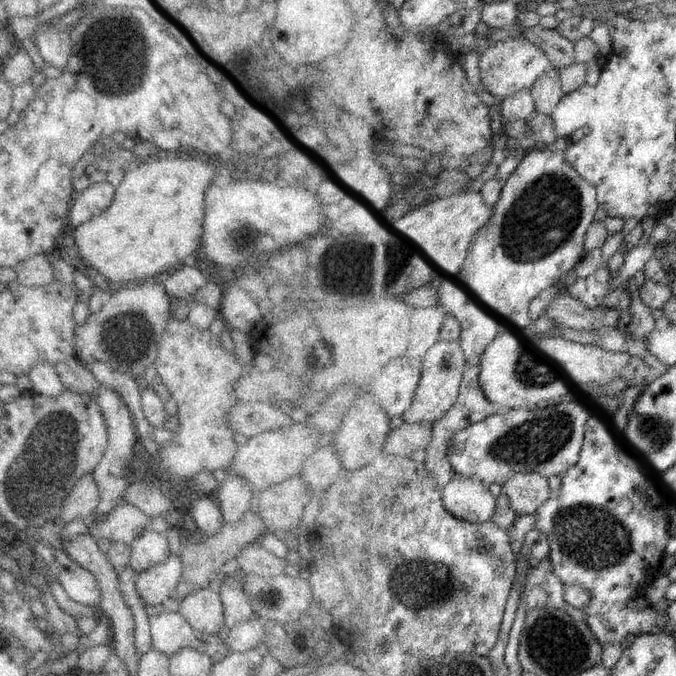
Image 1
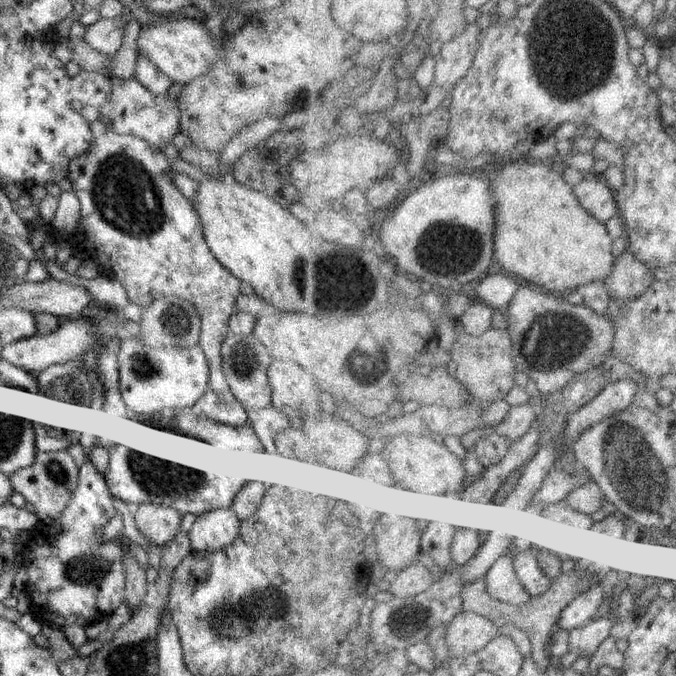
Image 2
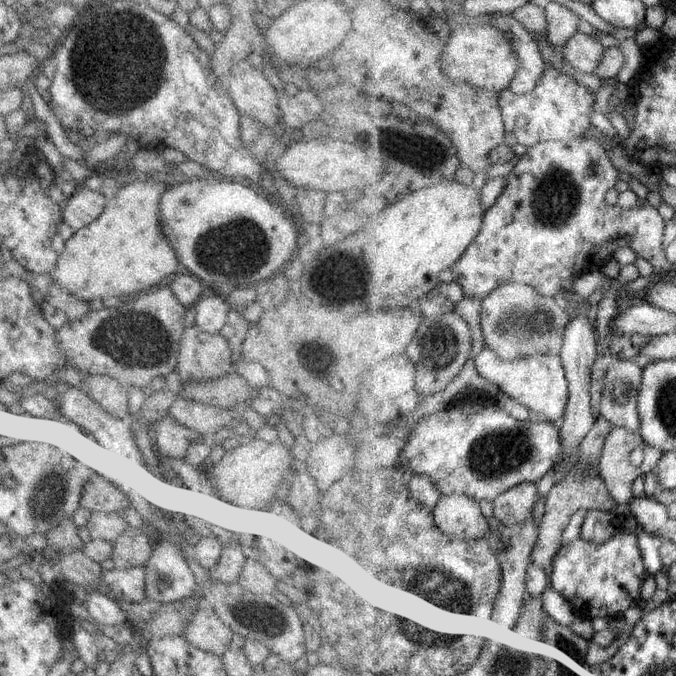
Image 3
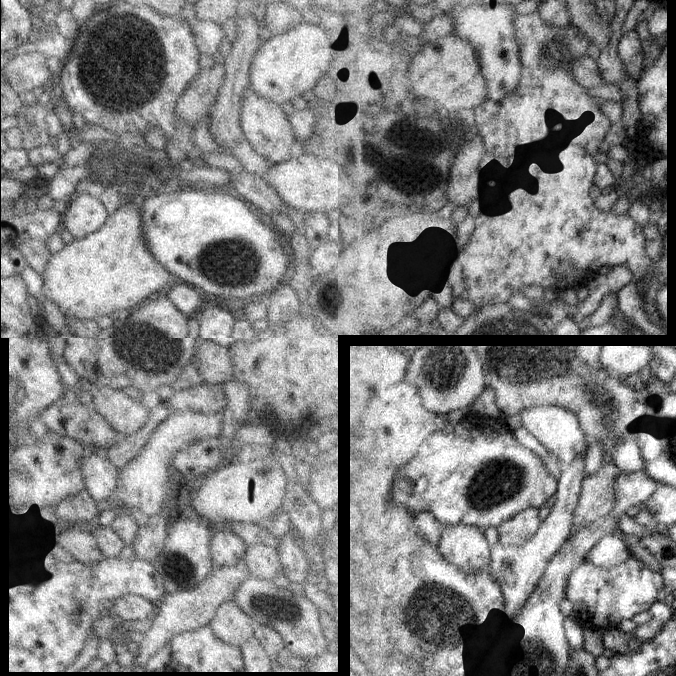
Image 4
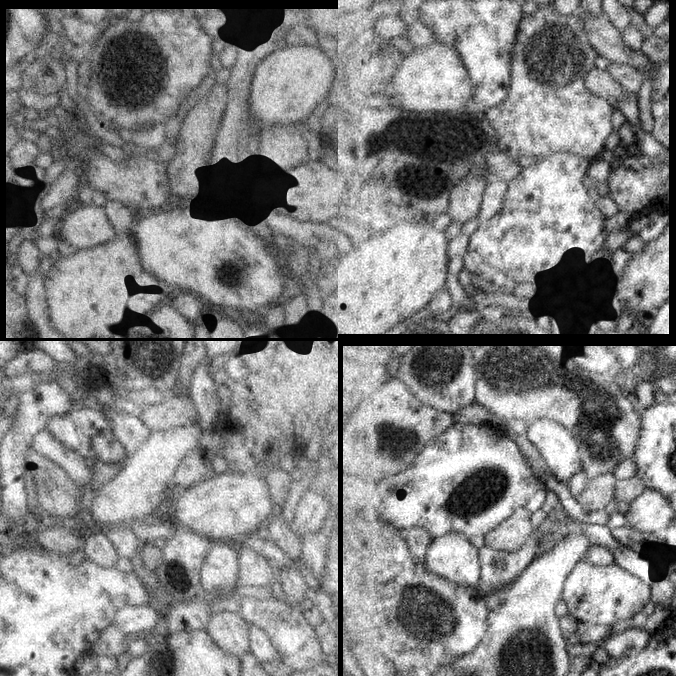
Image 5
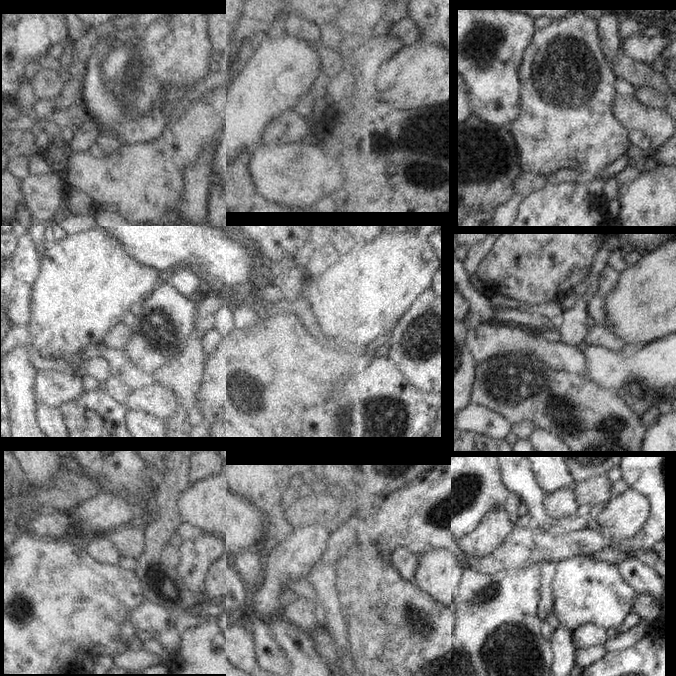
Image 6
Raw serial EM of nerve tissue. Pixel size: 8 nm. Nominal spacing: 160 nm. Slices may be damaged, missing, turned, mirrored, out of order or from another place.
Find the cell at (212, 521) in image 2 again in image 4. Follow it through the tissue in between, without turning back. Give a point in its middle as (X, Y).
(464, 545)

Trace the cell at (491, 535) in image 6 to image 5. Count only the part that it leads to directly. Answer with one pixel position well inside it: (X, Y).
(517, 532)

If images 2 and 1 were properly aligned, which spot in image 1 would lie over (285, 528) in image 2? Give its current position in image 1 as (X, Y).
(392, 509)

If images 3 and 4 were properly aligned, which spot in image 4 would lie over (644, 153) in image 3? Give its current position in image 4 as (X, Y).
(632, 157)

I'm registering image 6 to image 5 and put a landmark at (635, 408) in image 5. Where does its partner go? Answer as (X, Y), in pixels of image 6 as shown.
(633, 410)

